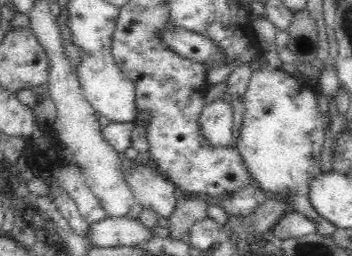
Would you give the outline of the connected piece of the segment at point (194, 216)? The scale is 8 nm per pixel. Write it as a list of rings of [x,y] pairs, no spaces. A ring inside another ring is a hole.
[[[187,194],[184,199],[178,199],[174,214],[165,223],[172,232],[172,238],[186,240],[191,226],[198,220],[206,219],[207,207],[208,204],[204,200],[191,194]]]

